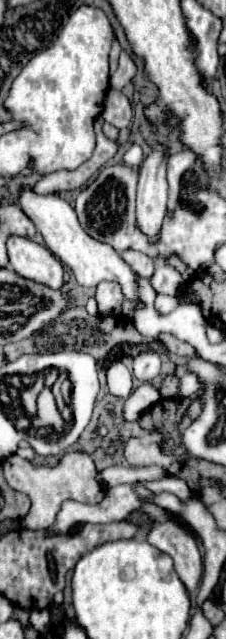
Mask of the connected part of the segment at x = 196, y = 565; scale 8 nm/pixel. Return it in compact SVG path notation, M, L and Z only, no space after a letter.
M145 503L143 511L155 521L147 541L167 553L175 561L175 571L187 591L195 591L203 577L203 557L197 539L181 525L177 525L165 509Z

